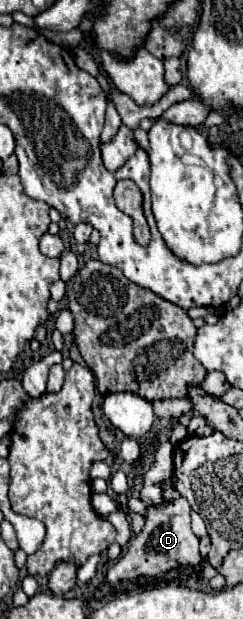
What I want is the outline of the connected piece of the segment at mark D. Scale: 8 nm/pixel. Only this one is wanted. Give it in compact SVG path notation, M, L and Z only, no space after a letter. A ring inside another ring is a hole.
M164 481L162 485L162 499L164 503L158 505L148 505L146 509L146 525L132 539L128 545L128 551L124 557L120 557L116 563L110 563L104 581L106 583L118 583L118 581L130 581L138 577L148 577L148 575L160 575L170 569L176 569L180 565L196 565L200 563L200 539L194 537L190 529L190 503L176 491L176 487L170 481Z

